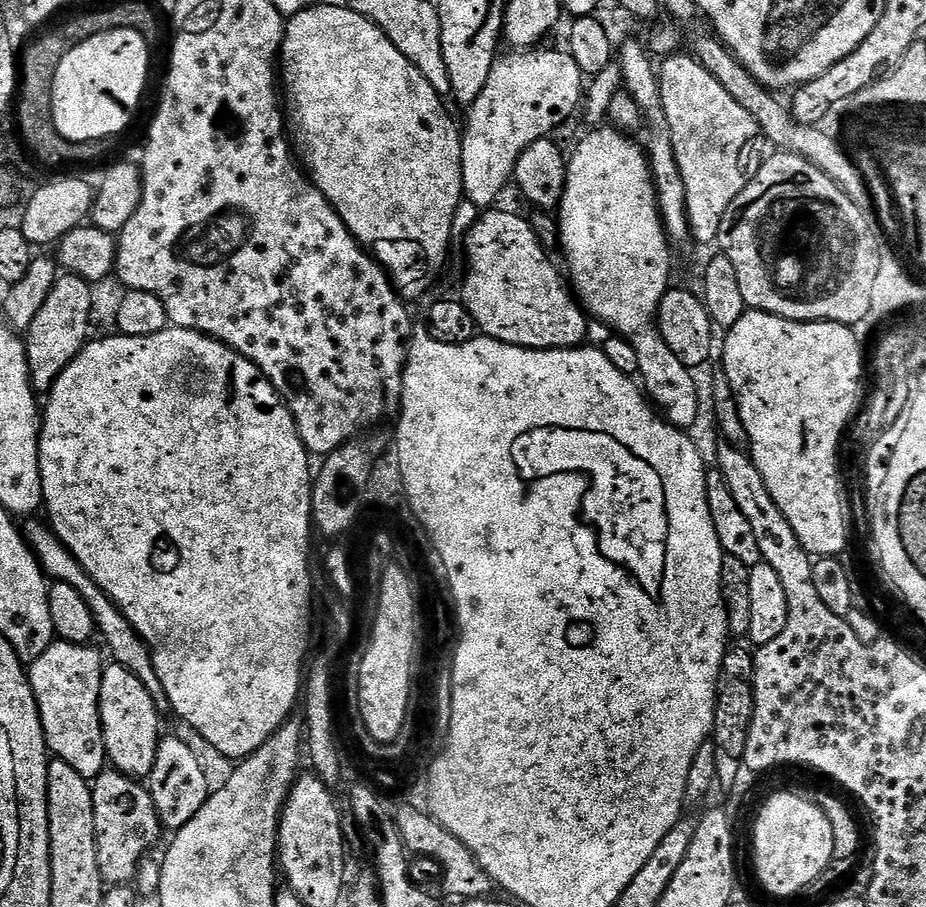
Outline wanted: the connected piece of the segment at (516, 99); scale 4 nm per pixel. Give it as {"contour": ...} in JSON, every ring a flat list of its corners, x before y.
{"contour":[[524,50,520,56,497,59,480,96,467,109,468,129,462,132,463,199,488,210,513,179,518,158,533,142,547,137,582,104,586,80,567,51]]}

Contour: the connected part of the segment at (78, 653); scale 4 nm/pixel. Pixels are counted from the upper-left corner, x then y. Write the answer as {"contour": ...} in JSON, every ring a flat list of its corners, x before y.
{"contour":[[57,639,42,654,42,658,35,660,27,669,28,685,32,687,32,693,40,711,44,740,48,743,49,753,55,759,66,762,66,766,74,766,74,770,78,770,78,774,82,774,82,778,86,778,89,782,95,780,106,768,104,727,100,721,100,691,106,660,94,649,95,647,87,644,71,644]]}

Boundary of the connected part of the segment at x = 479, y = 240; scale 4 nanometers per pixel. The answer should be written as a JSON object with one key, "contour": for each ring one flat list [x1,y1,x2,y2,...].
{"contour":[[496,211,480,214,464,240,468,273,464,276,462,299,477,329,492,340,519,348,581,347,587,341,584,339,590,320,570,295,562,272,560,277,552,265,553,257,523,215]]}

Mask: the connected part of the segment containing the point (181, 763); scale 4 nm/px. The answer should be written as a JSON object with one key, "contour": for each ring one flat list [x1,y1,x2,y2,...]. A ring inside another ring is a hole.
{"contour":[[173,734,163,737,154,758,154,766,146,777,146,787,156,807,156,813,165,829,175,830,186,826,202,806,206,806,210,793,207,790,205,775,198,766,198,759,182,738]]}

